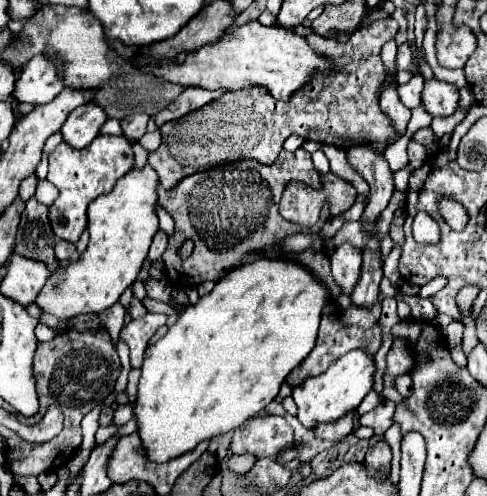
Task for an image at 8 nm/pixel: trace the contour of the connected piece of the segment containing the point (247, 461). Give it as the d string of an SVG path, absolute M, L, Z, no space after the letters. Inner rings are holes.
M249 453L247 455L235 455L229 459L229 469L235 473L247 473L255 465L255 461L257 461L257 457L249 455Z

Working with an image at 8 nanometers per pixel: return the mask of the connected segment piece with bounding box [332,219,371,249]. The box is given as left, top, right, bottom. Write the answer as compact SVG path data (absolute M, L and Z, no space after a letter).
M361 219L345 223L332 239L334 247L337 248L343 243L348 242L361 249L371 238L368 233L361 232L361 228Z

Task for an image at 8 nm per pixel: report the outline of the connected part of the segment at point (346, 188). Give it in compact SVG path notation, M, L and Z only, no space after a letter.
M333 173L321 175L321 189L319 191L323 195L323 201L329 203L331 215L335 215L335 217L345 213L355 201L353 185L349 185L347 181L335 177Z

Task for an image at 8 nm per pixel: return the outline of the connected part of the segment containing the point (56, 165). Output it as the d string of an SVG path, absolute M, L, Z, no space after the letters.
M99 135L85 149L67 149L65 143L57 145L57 149L49 155L49 175L47 179L59 189L59 197L49 207L49 221L53 233L69 243L79 241L81 233L87 227L87 205L99 195L107 195L115 181L129 173L133 167L133 151L131 143L123 137Z

